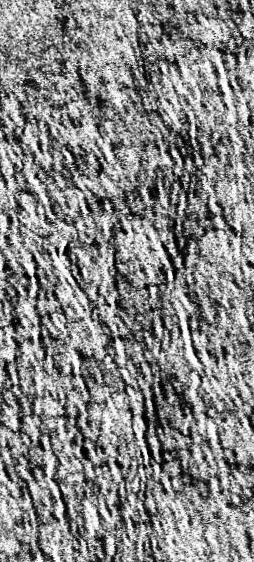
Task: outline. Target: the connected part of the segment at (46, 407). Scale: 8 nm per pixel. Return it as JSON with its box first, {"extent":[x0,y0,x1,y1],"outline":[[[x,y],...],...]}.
{"extent":[33,398,63,418],"outline":[[[33,398],[33,416],[37,418],[45,418],[45,416],[61,416],[63,408],[59,402],[51,400],[51,398]]]}

